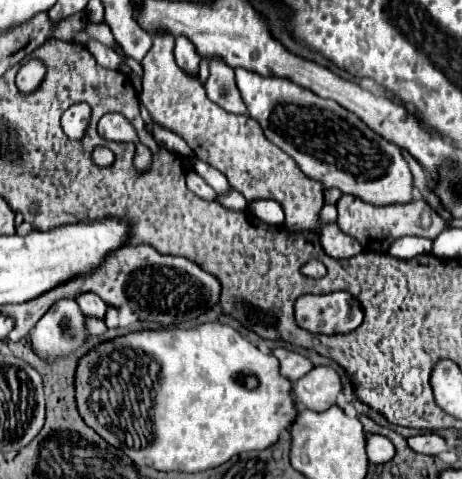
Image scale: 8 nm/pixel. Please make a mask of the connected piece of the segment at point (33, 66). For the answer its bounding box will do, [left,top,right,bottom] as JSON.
[16,60,46,92]

